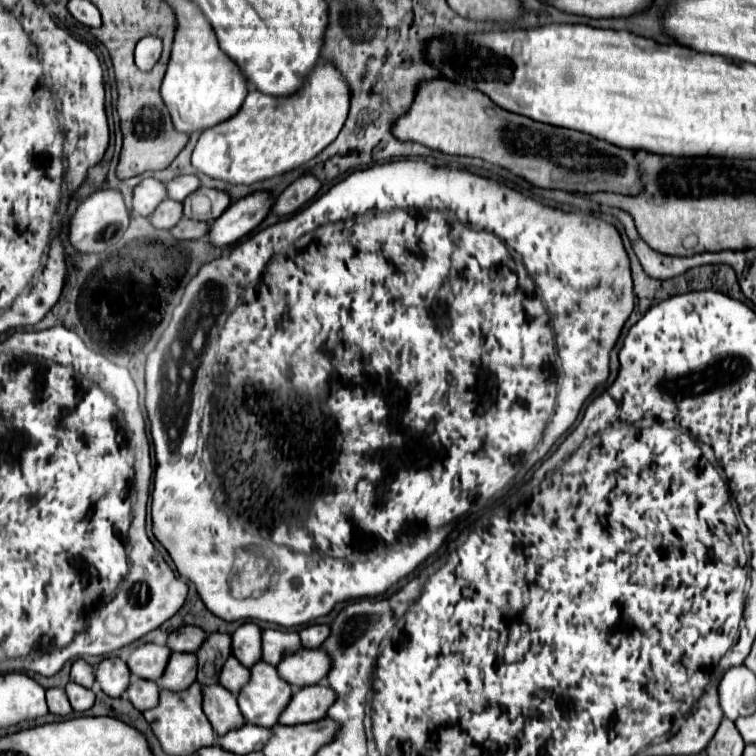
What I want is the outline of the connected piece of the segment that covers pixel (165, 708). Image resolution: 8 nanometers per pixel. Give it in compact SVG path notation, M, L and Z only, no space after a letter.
M192 683L188 689L182 693L176 691L160 691L160 705L154 709L144 711L146 721L150 723L154 735L162 743L162 749L168 755L192 755L202 747L214 745L214 731L212 725L206 721L206 715L202 711L202 701L200 701L200 683Z

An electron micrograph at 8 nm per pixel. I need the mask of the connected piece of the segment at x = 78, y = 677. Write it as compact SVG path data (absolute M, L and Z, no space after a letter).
M76 659L76 661L72 663L72 675L70 675L70 679L72 679L74 683L90 689L92 683L94 683L94 671L92 671L92 667L90 667L84 659Z

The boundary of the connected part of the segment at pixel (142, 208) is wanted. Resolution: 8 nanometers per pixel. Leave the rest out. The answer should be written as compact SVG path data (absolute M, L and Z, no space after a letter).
M146 177L138 183L134 189L134 199L132 199L132 211L138 215L150 215L160 201L164 201L166 195L166 183L158 181L154 177Z

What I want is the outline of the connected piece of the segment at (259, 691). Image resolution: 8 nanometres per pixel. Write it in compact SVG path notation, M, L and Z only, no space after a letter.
M258 661L250 673L248 687L238 693L240 711L246 723L272 727L278 723L280 709L288 705L288 697L292 697L292 685L288 685L276 673L276 667L266 661Z

